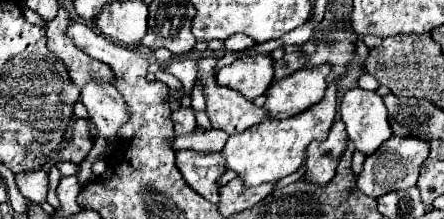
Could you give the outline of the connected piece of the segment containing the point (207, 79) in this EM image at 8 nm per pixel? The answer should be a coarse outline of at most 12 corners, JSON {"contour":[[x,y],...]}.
{"contour":[[219,57],[197,59],[207,117],[233,135],[269,119],[239,91],[217,85]]}

